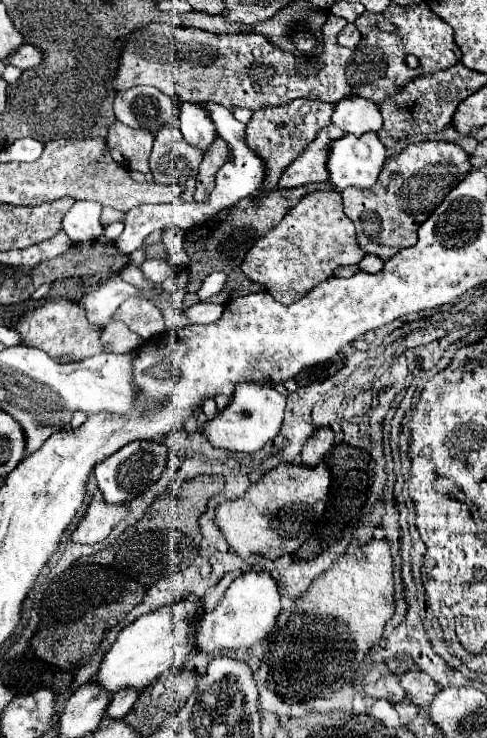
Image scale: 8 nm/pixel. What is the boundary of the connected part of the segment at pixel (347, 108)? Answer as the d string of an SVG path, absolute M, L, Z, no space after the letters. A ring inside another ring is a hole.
M348 97L336 105L332 123L336 123L344 133L352 135L362 135L368 131L376 133L382 127L382 115L374 101Z

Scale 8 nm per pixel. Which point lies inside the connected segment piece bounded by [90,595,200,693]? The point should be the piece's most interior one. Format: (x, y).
(161, 641)

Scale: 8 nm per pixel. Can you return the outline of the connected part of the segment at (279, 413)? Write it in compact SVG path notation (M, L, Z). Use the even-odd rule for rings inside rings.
M238 383L228 407L218 411L214 419L204 423L202 435L216 449L228 449L232 453L236 453L236 451L240 451L240 453L256 453L270 439L274 439L278 435L278 433L258 433L258 429L280 429L282 419L284 419L284 405L286 405L286 397L280 395L270 385Z

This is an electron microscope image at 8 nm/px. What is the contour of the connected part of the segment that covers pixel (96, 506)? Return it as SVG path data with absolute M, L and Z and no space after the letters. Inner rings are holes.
M96 491L86 515L78 523L78 527L72 533L74 543L98 543L108 537L108 533L122 521L128 513L126 505L108 505L102 499L102 493Z

